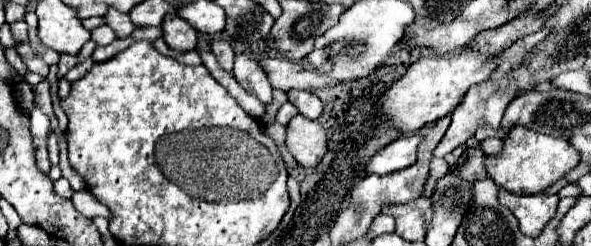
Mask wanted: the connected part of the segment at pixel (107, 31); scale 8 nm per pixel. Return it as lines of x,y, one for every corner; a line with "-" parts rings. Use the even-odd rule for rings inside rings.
103,24
103,26
95,28
95,30
91,30
91,38
95,40
97,46
107,46
107,44
111,44
115,40
115,34
113,34
113,30
109,26

